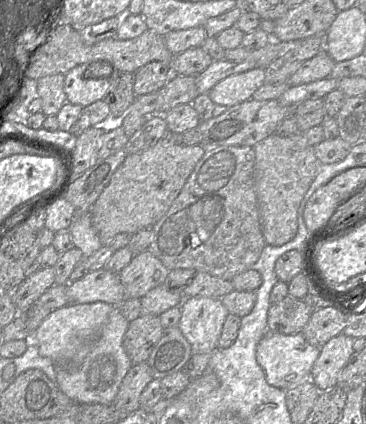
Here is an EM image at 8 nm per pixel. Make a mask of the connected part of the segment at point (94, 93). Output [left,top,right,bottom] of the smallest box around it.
[64,64,112,107]

